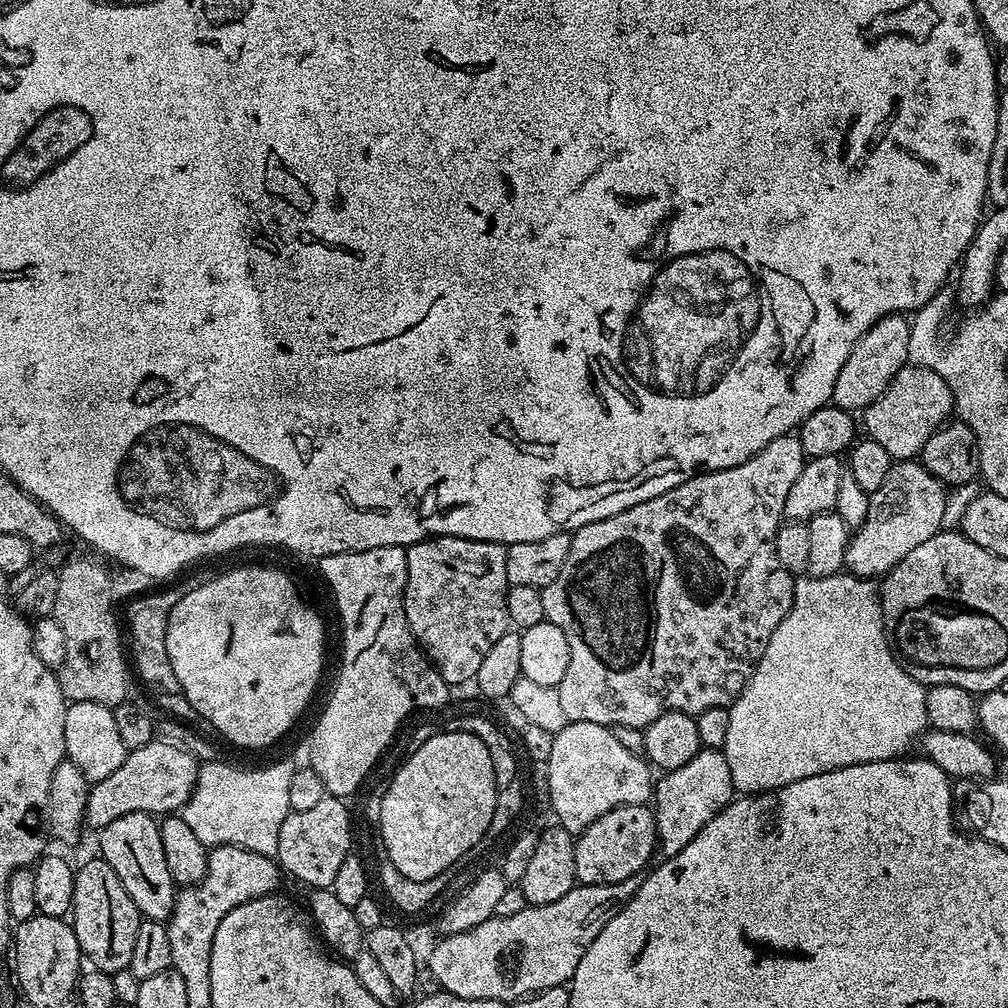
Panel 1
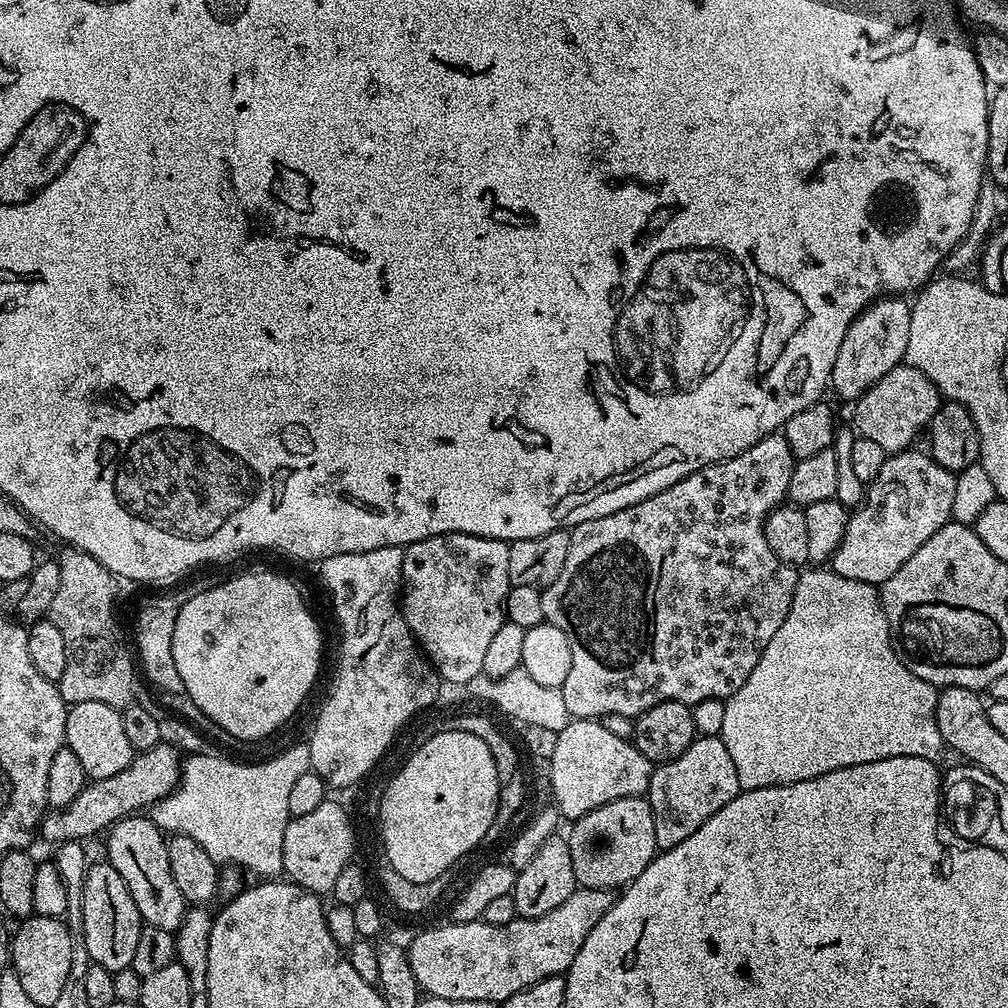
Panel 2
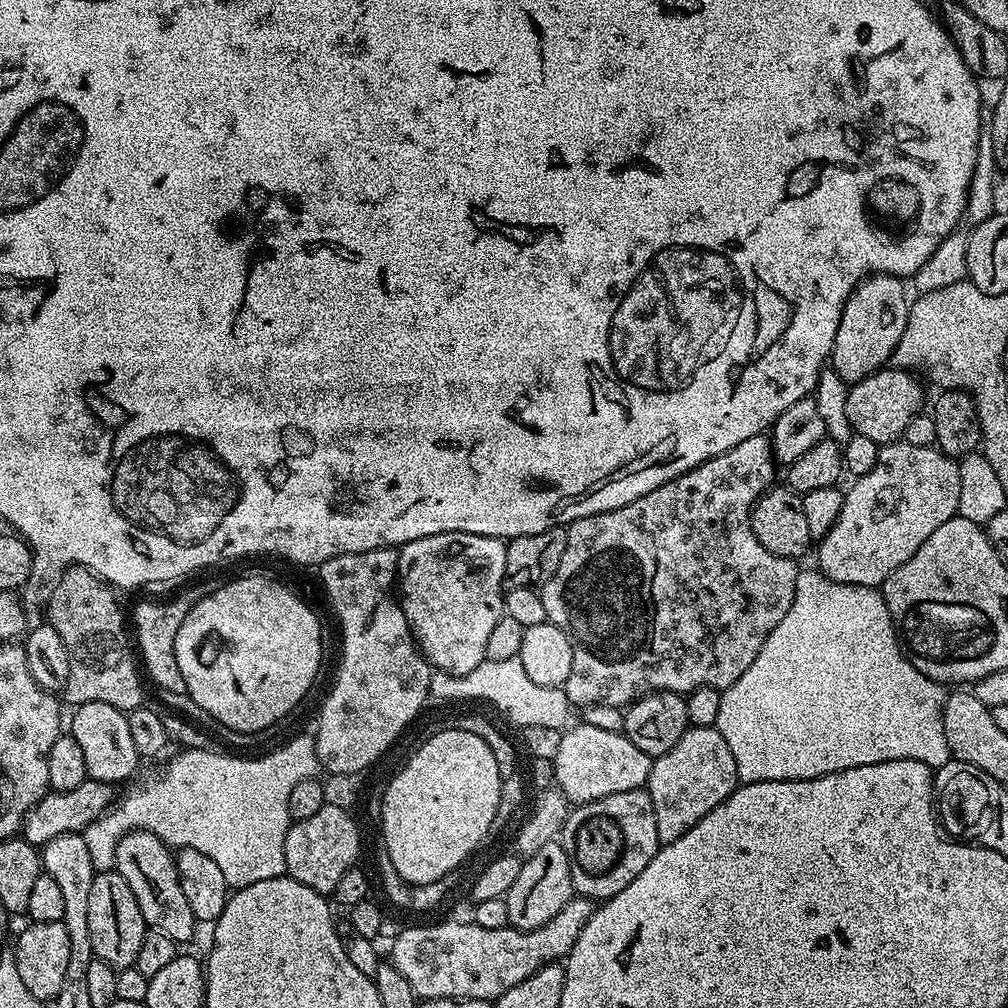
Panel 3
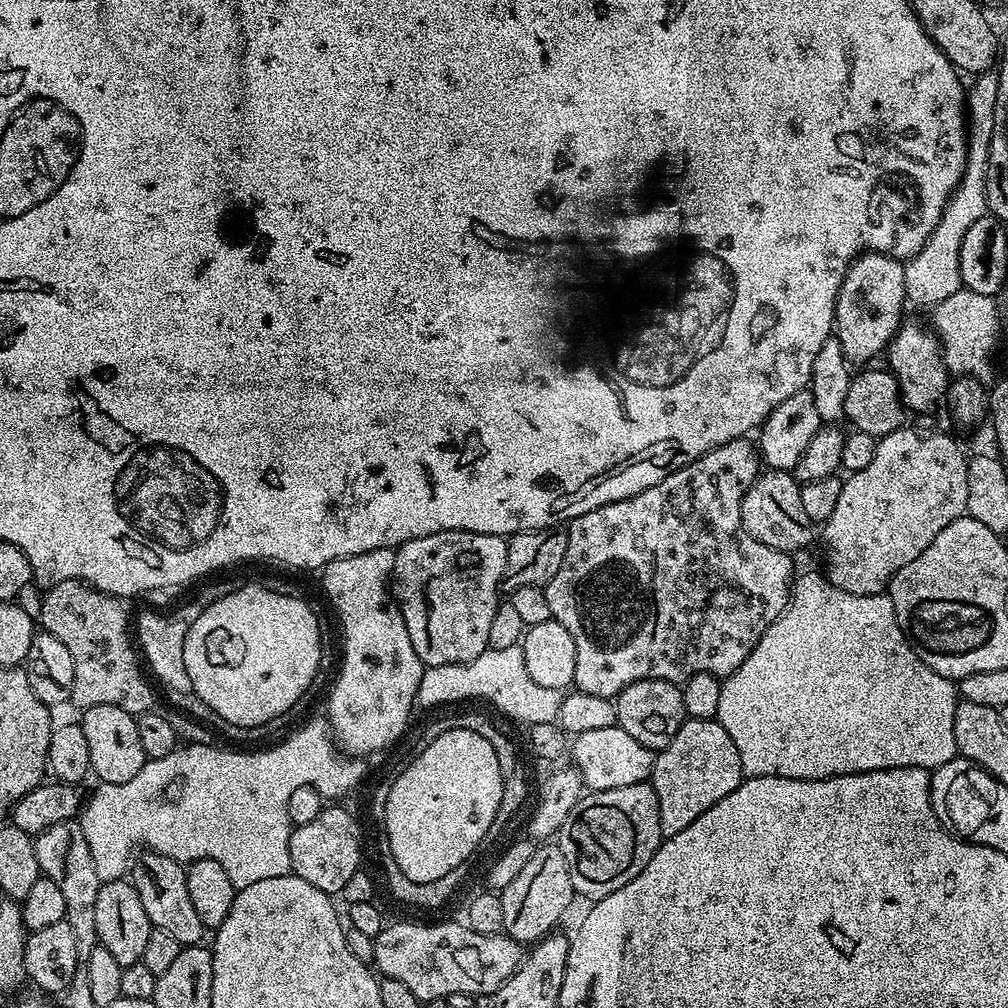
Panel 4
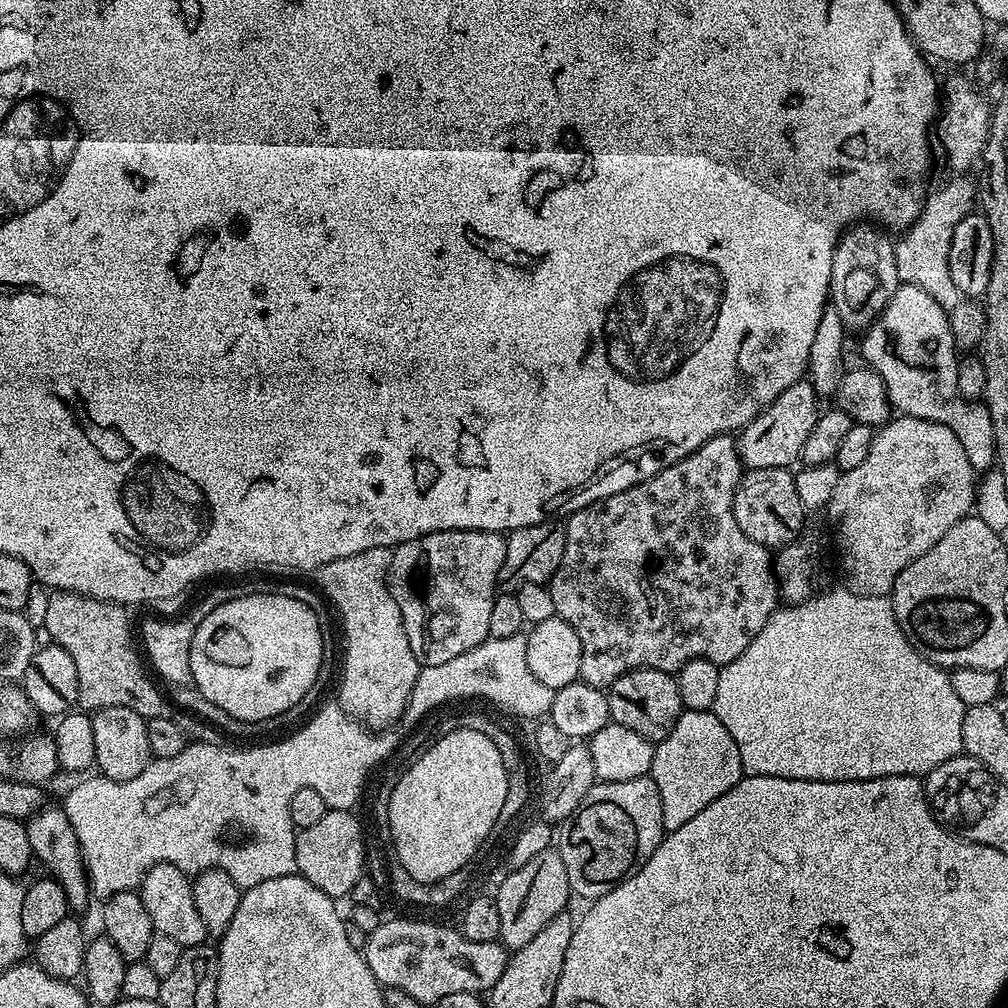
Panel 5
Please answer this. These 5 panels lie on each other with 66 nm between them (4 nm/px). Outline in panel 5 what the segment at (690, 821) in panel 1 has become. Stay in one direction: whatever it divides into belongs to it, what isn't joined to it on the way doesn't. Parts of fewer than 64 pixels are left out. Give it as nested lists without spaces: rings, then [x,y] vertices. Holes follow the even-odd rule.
[[[709,710],[681,711],[674,730],[655,745],[656,753],[650,773],[654,786],[658,786],[658,798],[662,798],[662,822],[665,833],[686,826],[714,798],[722,798],[726,790],[733,788],[745,775],[738,746],[730,738],[730,730],[718,722],[716,713]]]

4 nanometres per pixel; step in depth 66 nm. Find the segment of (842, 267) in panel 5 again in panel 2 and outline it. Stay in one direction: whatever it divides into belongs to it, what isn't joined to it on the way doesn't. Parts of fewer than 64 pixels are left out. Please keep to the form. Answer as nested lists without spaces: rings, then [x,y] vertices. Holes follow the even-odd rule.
[[[877,298],[863,312],[859,312],[852,325],[846,330],[846,338],[842,338],[842,346],[838,346],[838,354],[834,358],[832,367],[831,391],[836,391],[848,402],[855,402],[866,389],[874,386],[874,382],[878,382],[878,378],[882,378],[882,374],[890,374],[894,366],[901,364],[909,341],[910,316],[910,304],[904,298]]]

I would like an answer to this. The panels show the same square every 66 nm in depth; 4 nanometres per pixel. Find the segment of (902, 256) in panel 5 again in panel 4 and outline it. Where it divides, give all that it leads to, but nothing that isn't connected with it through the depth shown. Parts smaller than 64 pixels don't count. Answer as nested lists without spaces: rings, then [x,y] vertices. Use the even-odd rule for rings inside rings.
[[[994,72],[981,73],[968,90],[968,158],[963,178],[952,192],[944,207],[938,226],[931,232],[930,238],[923,244],[922,250],[904,264],[904,294],[909,303],[926,308],[938,304],[958,290],[963,289],[961,282],[961,244],[966,230],[988,214],[986,202],[986,171],[988,152],[994,130],[994,109],[998,89],[998,78]]]

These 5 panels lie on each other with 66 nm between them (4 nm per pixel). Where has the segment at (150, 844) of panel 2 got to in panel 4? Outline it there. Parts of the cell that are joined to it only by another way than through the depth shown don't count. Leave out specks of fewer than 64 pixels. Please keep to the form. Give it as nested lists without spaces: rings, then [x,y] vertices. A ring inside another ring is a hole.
[[[141,851],[131,865],[130,883],[138,890],[138,898],[142,898],[146,918],[150,918],[153,928],[178,938],[181,946],[196,946],[203,941],[200,939],[206,935],[206,929],[190,903],[190,890],[186,890],[186,868],[180,861],[157,852]]]

